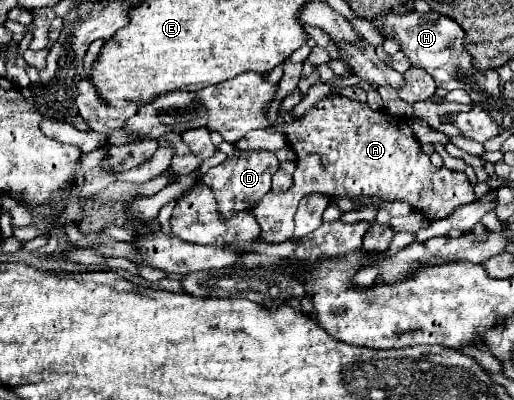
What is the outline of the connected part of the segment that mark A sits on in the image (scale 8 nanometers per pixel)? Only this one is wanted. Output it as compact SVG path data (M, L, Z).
M337 92L321 98L299 120L275 124L273 130L279 132L295 152L297 168L291 190L281 194L267 192L253 208L263 242L281 244L293 238L293 216L299 200L313 192L349 198L371 196L385 202L401 200L429 218L445 218L455 208L477 200L465 174L431 164L429 156L421 152L421 144L405 118L373 112L365 102L351 100Z

